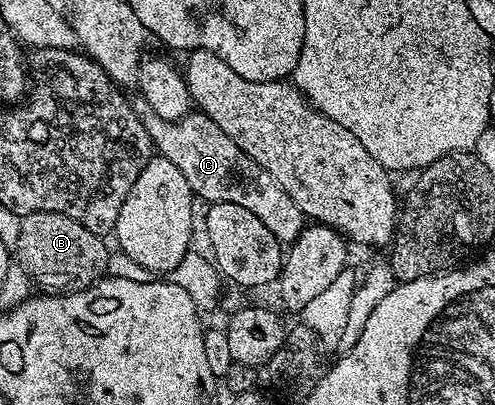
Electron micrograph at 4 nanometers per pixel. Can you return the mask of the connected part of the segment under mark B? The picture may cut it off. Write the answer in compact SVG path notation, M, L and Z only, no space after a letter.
M37 211L21 216L22 224L18 234L16 244L16 261L24 268L31 284L40 286L50 293L69 293L71 291L83 291L86 287L91 287L99 279L107 274L111 248L106 248L107 240L101 235L92 233L80 221L68 217L64 213L55 211Z

